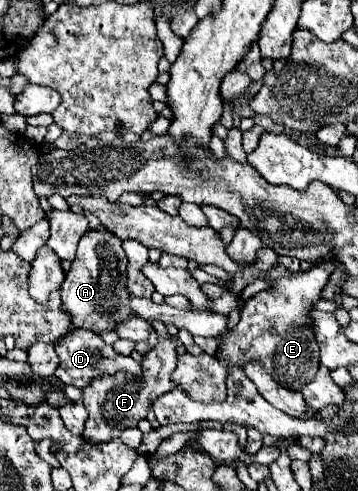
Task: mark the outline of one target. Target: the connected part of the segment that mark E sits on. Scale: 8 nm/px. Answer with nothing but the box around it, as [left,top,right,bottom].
[223,262,333,390]

